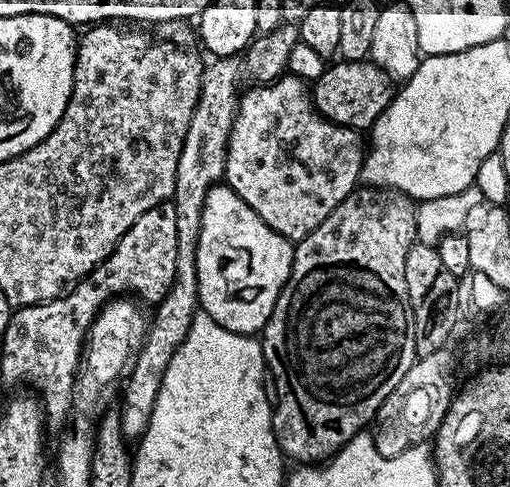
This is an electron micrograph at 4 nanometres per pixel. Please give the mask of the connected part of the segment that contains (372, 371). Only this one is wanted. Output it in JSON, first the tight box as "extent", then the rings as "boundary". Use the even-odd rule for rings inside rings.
{"extent":[260,186,416,465],"boundary":[[[359,186],[312,233],[297,240],[294,247],[294,267],[290,270],[288,281],[272,309],[272,317],[268,317],[265,327],[260,332],[262,352],[266,358],[269,378],[272,380],[272,391],[278,394],[278,403],[273,404],[274,436],[278,448],[287,460],[295,459],[298,465],[318,465],[330,459],[336,452],[348,445],[352,437],[363,434],[368,425],[375,422],[377,410],[384,403],[384,399],[392,393],[396,385],[403,380],[404,373],[412,368],[416,360],[416,341],[414,340],[414,322],[410,319],[410,302],[408,301],[408,285],[404,285],[404,257],[408,257],[408,249],[416,242],[415,200],[405,196],[400,191],[388,191],[384,187]]]}

